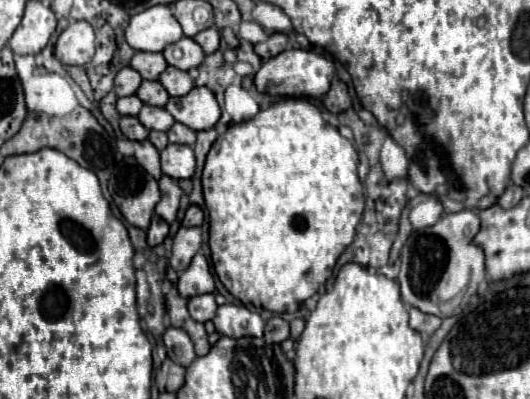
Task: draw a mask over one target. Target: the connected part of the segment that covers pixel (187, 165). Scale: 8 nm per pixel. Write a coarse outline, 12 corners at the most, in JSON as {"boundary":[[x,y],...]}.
{"boundary":[[169,143],[161,151],[161,169],[173,179],[195,173],[189,145]]}

